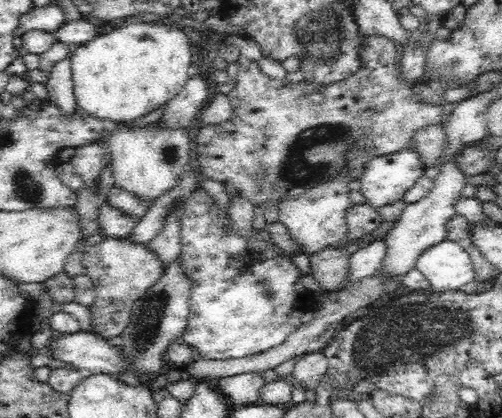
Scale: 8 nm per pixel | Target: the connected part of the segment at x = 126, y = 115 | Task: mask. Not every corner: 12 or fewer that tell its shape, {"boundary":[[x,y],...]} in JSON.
{"boundary":[[130,23],[74,47],[77,107],[130,123],[192,75],[177,25]]}

